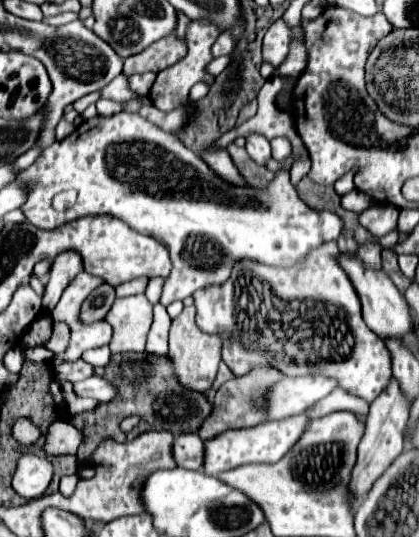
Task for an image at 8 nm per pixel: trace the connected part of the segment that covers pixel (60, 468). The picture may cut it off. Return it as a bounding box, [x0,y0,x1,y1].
[51,457,77,493]

